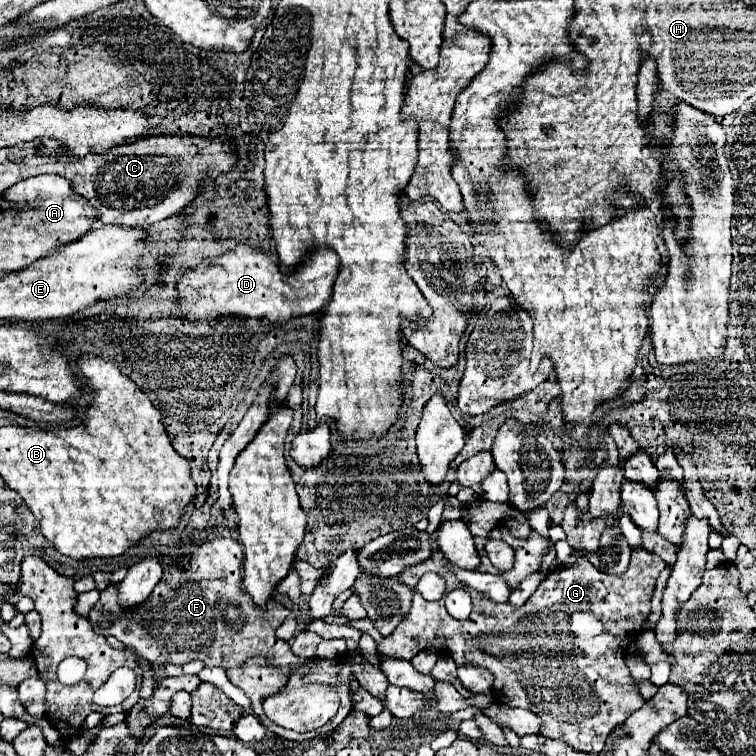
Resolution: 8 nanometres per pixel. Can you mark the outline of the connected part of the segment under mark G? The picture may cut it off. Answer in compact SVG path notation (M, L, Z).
M570 502L564 510L562 528L566 532L568 544L574 550L582 550L586 554L580 554L576 564L550 572L522 608L512 608L510 604L494 604L480 596L474 588L466 588L472 596L474 608L470 618L460 622L446 612L444 600L428 602L420 594L414 594L410 612L404 616L398 628L384 638L384 642L378 646L378 652L384 656L410 660L422 650L438 650L452 654L458 666L476 664L488 668L494 674L494 690L502 690L502 704L518 708L526 706L526 710L542 718L540 734L552 740L562 740L578 752L600 754L610 732L622 724L630 712L636 712L644 704L644 698L634 688L634 680L624 664L624 652L638 638L644 622L650 616L654 584L666 566L658 554L648 552L646 548L632 548L632 558L624 574L614 576L596 570L590 564L588 554L598 550L600 536L610 526L614 526L614 518L606 514L592 518L588 512L578 510L576 502Z

